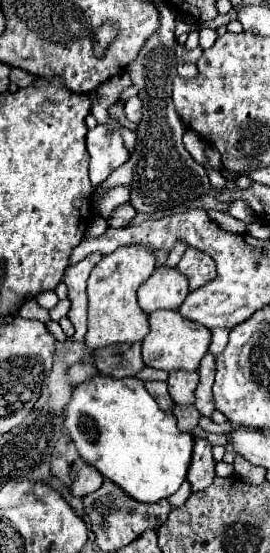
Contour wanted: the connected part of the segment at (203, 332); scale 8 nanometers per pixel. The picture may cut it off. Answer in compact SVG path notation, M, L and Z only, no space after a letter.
M157 309L157 313L149 315L149 333L145 335L145 341L141 343L141 355L147 367L163 369L163 371L195 371L199 367L199 361L209 351L211 333L207 327L197 325L195 321L189 321L175 309Z

